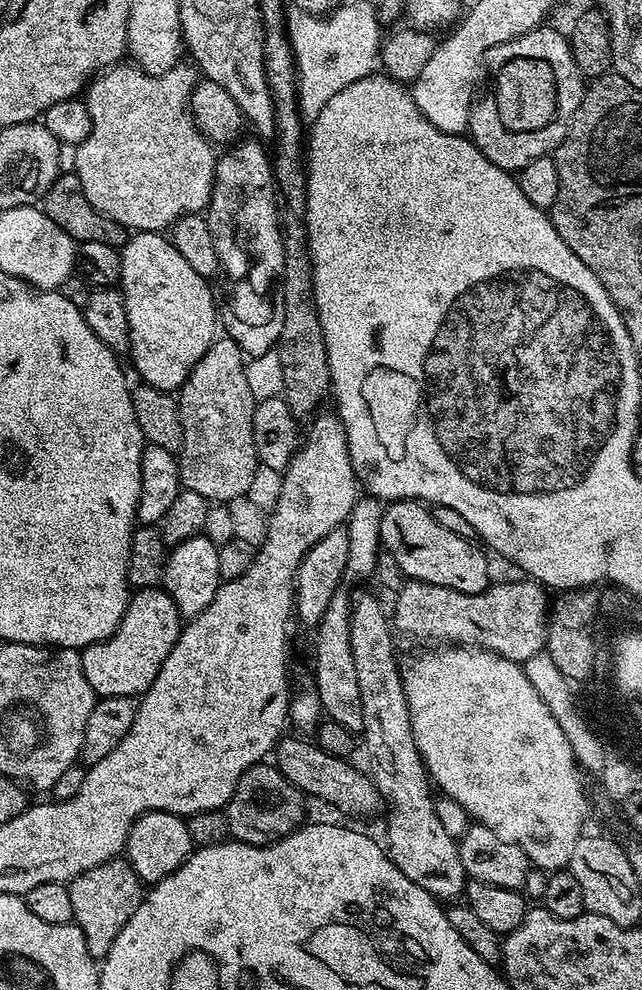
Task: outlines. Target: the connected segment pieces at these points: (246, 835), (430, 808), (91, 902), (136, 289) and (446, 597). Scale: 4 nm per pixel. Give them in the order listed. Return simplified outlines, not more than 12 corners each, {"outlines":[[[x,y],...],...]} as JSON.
{"outlines":[[[271,763],[238,778],[229,833],[274,844],[305,823],[305,793]],[[364,592],[350,644],[386,851],[441,902],[465,895],[458,841],[414,742],[392,628]],[[124,858],[68,884],[72,919],[100,962],[142,882]],[[160,232],[120,249],[128,352],[175,393],[213,347],[209,281]],[[421,580],[399,589],[412,632],[508,660],[543,653],[549,593],[496,584],[476,596]]]}

